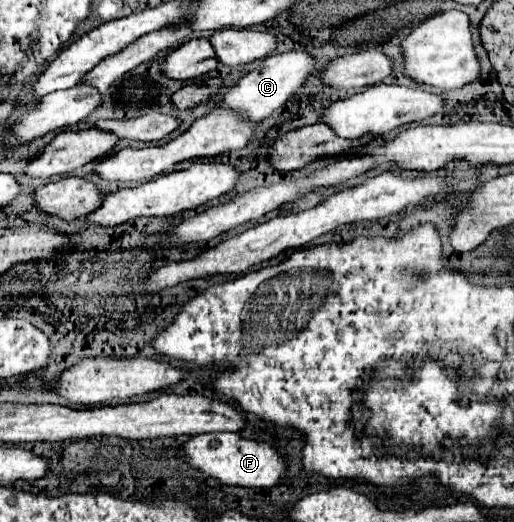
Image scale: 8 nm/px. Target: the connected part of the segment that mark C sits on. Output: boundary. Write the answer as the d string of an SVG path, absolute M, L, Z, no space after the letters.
M302 49L266 57L264 61L260 61L260 65L256 69L252 69L246 77L242 77L236 83L236 87L232 87L224 95L222 107L246 111L252 121L262 121L268 115L272 115L278 107L282 107L300 87L304 87L304 83L310 79L310 75L316 75L318 71L320 71L320 67L316 67L316 57Z

